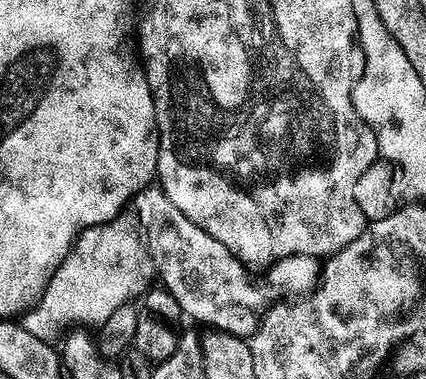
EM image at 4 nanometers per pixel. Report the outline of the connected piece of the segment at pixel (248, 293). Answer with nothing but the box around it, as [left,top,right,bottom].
[134,185,307,337]

